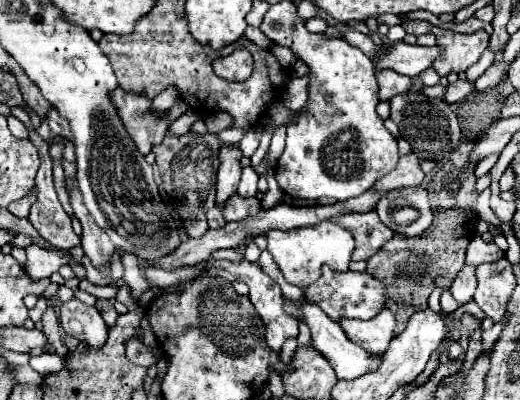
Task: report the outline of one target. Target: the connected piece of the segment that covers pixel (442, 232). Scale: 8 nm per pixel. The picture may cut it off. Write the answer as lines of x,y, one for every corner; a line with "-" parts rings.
458,208
434,210
434,222
426,232
416,238
396,234
376,256
368,260
366,272
376,276
376,280
384,282
388,288
386,308
396,316
396,334
406,328
406,322
414,312
428,306
428,296
434,288
448,290
452,286
452,280
464,266
468,242
476,236
476,222
478,218
474,214

